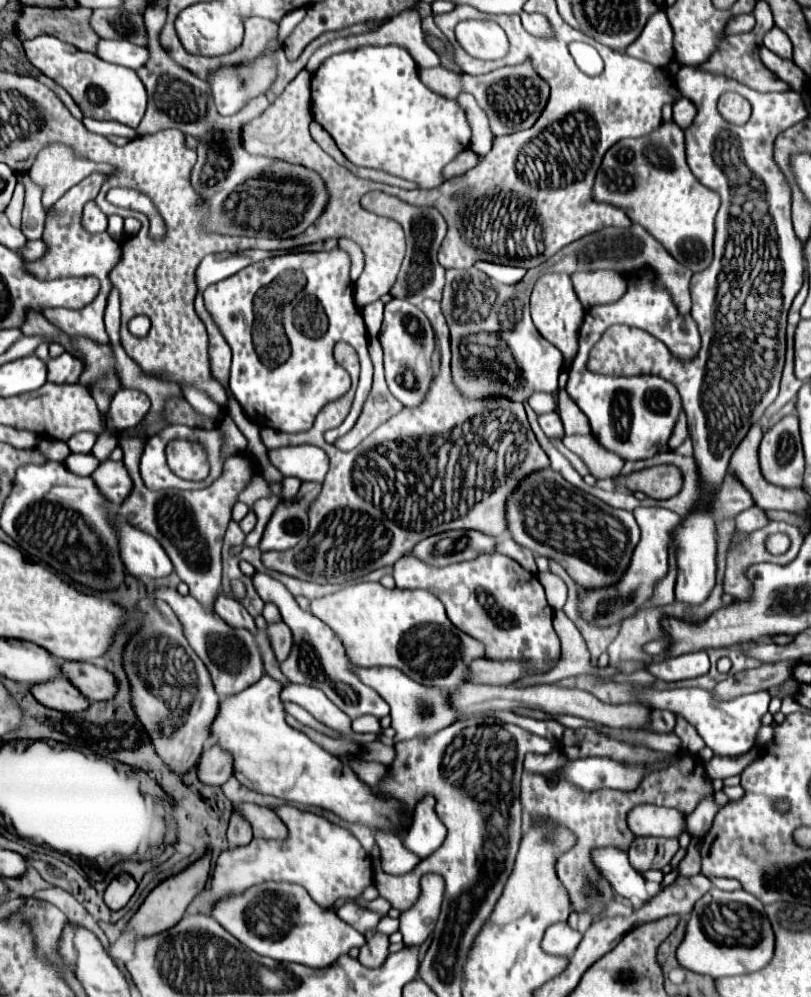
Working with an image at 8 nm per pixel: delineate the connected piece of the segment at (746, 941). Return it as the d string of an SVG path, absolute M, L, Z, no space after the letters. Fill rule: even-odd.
M711 888L687 916L687 932L685 940L677 948L677 960L687 970L707 974L717 980L761 970L771 962L773 952L775 934L763 902L745 890L723 892L719 888Z

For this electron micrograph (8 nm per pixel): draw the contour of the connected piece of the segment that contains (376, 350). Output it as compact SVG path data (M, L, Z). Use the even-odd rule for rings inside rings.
M377 337L368 338L368 350L371 360L375 360L374 373L375 382L373 382L373 390L369 394L369 400L365 402L365 408L357 420L357 424L353 426L353 432L345 434L341 440L337 440L337 448L341 450L353 450L357 444L361 444L379 424L383 424L385 420L389 420L391 416L395 416L397 412L401 412L403 404L397 402L383 378L383 351Z

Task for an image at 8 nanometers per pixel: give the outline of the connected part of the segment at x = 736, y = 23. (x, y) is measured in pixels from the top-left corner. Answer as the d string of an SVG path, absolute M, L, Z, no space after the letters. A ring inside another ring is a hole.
M739 14L739 16L733 16L729 20L725 34L729 34L729 32L749 32L753 26L755 26L753 14Z

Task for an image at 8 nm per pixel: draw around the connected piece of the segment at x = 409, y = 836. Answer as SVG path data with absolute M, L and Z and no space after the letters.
M423 796L415 806L413 826L405 834L405 846L419 856L431 856L445 840L447 828L435 812L435 798Z

